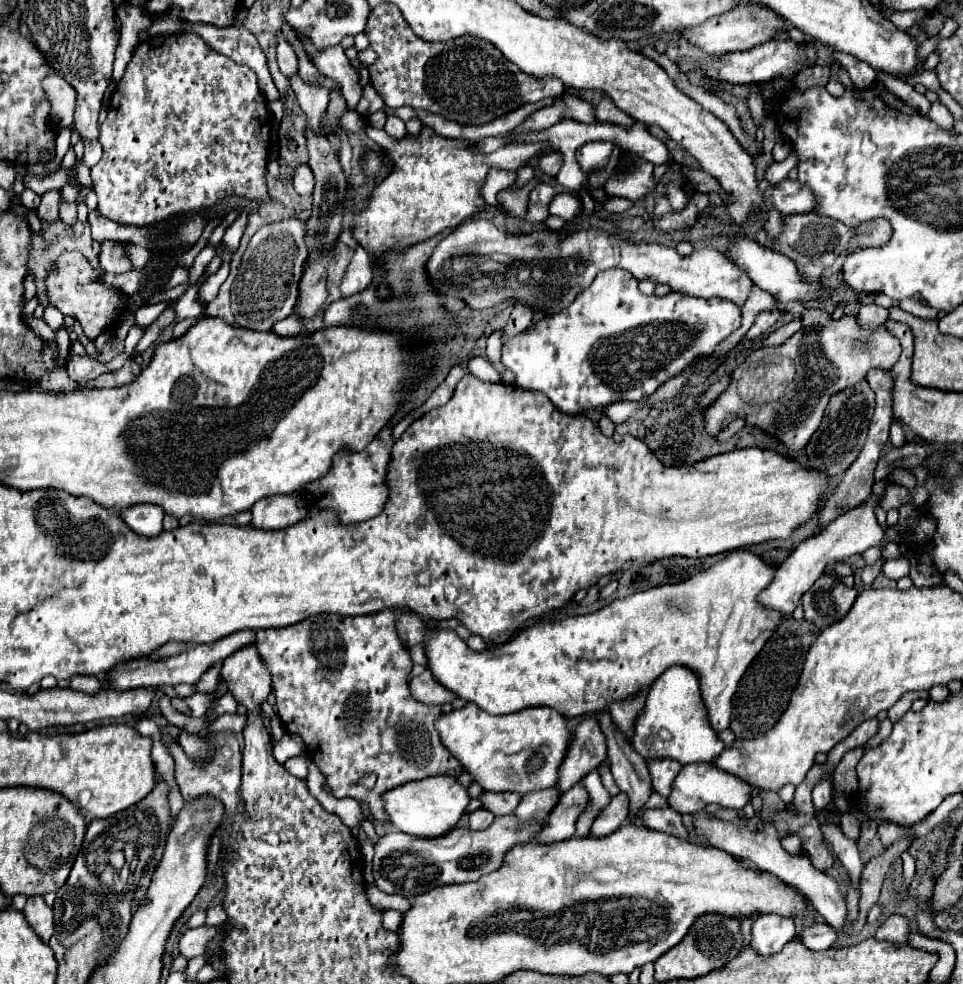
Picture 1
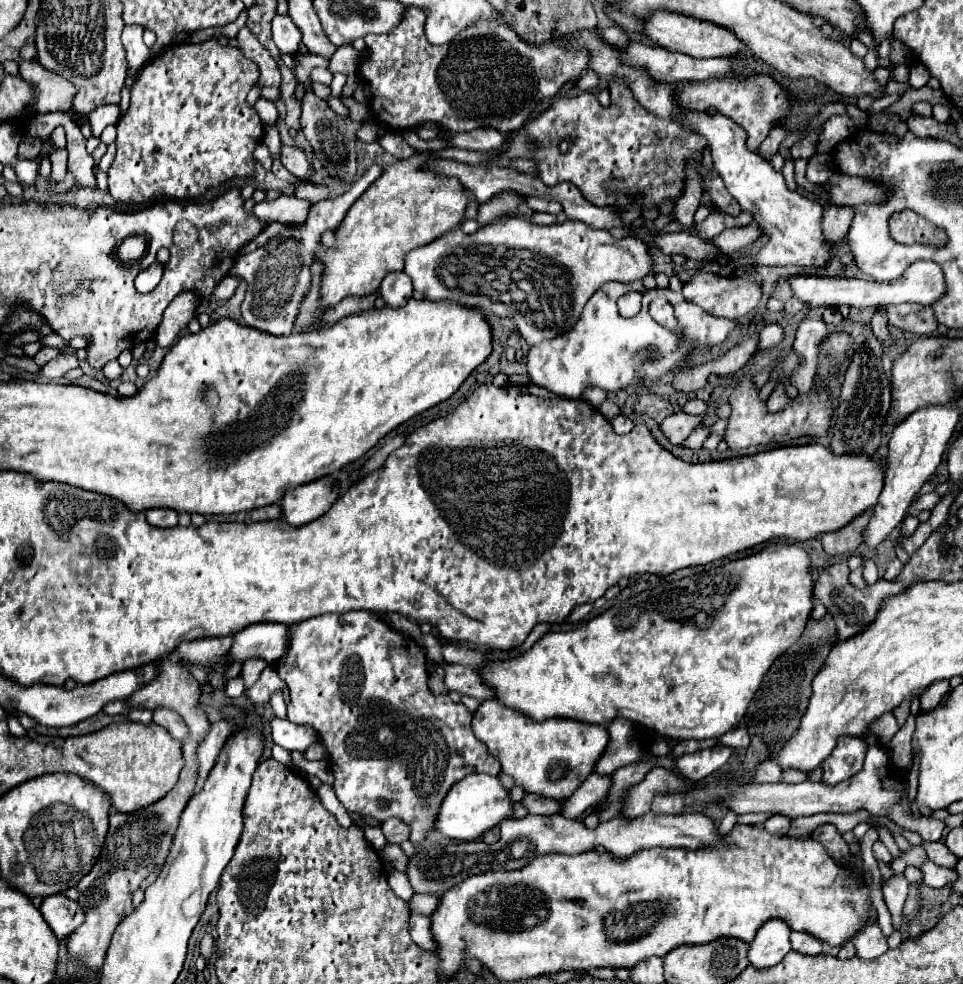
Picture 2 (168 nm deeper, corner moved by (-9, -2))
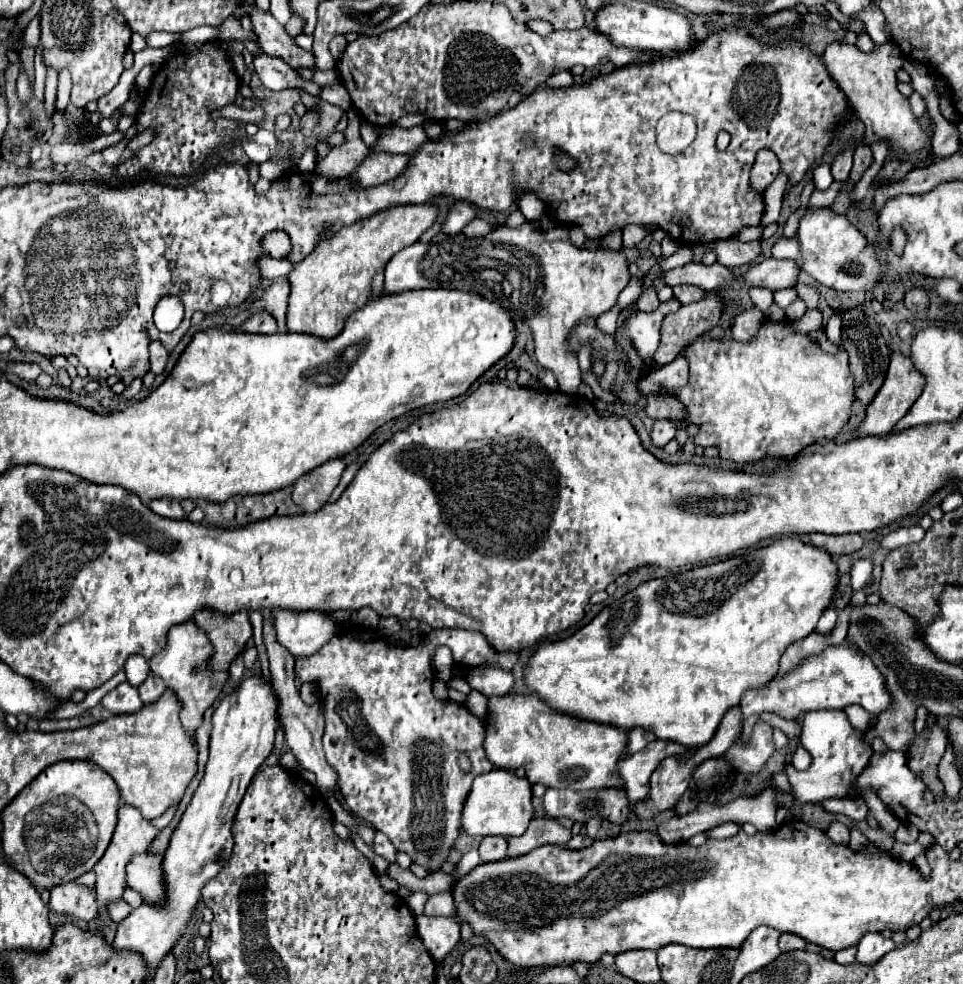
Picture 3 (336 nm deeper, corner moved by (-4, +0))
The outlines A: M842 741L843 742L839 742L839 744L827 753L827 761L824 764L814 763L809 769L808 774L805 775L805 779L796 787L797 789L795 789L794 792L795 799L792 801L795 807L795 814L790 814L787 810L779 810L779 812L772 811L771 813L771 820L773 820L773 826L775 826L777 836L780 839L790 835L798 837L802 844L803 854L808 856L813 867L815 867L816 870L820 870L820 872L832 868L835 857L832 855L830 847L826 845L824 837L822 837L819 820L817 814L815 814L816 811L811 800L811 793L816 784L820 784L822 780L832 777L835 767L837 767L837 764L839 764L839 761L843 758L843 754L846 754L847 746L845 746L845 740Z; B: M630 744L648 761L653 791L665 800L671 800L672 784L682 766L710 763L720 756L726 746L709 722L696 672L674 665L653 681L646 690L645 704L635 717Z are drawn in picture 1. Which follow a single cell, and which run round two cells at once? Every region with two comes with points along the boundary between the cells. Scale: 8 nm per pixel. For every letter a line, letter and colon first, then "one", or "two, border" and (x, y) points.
A: one
B: two, border (648, 761), (667, 757), (678, 761), (682, 765)

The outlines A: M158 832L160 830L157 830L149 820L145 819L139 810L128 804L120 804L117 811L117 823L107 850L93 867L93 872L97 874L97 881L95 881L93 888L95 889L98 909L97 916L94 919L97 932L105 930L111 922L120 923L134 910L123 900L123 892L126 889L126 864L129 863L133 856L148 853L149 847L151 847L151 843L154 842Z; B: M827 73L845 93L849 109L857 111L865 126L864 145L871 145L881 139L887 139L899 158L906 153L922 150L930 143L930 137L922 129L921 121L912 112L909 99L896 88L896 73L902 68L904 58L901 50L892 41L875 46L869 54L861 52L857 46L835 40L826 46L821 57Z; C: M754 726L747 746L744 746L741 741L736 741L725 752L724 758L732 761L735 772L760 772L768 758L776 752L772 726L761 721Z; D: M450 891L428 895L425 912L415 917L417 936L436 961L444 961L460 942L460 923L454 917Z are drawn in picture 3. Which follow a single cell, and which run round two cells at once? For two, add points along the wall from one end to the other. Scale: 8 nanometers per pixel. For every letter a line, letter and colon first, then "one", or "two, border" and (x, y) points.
A: two, border (122, 899), (113, 900), (107, 906), (107, 912), (113, 921)
B: one
C: one
D: two, border (423, 913), (427, 915), (453, 916)

